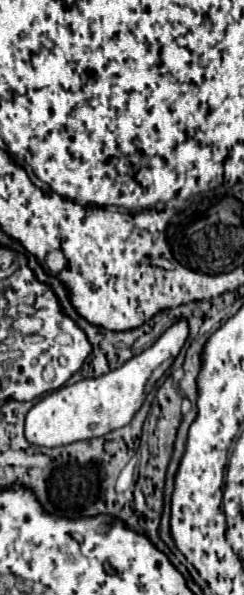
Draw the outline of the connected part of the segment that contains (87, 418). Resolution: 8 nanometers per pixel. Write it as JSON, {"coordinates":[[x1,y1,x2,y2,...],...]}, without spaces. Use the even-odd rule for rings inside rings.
{"coordinates":[[182,319,172,325,152,347,134,355,120,369,114,369,96,379,82,379,74,385,64,385,44,395,26,415,24,435,32,445,60,447,74,441,102,437,132,421,142,407,146,395,154,389,156,381,170,369,188,337,188,323]]}

